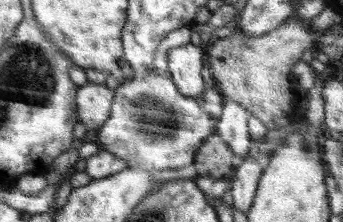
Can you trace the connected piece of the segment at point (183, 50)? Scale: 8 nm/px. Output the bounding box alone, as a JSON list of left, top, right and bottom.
[168,42,205,97]

